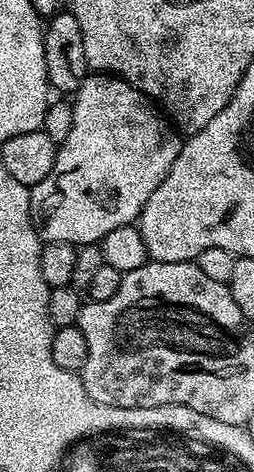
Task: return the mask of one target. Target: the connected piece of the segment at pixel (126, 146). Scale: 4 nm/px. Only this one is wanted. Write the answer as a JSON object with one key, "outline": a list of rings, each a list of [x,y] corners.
{"outline":[[[103,71],[96,72],[94,75],[88,75],[81,83],[79,92],[74,94],[73,131],[69,131],[69,139],[65,139],[58,146],[59,154],[53,163],[53,171],[49,171],[49,175],[45,175],[45,179],[41,179],[41,183],[30,186],[31,221],[34,223],[36,231],[39,232],[40,242],[60,241],[76,247],[93,245],[102,242],[103,237],[109,235],[109,231],[114,231],[115,228],[122,225],[132,224],[145,207],[149,195],[153,195],[153,191],[157,191],[161,179],[165,179],[165,175],[169,175],[169,167],[173,167],[173,159],[177,159],[180,144],[180,134],[173,128],[170,120],[156,108],[151,98],[142,93],[140,89],[133,87],[128,81],[124,81],[118,75],[108,75]]]}

